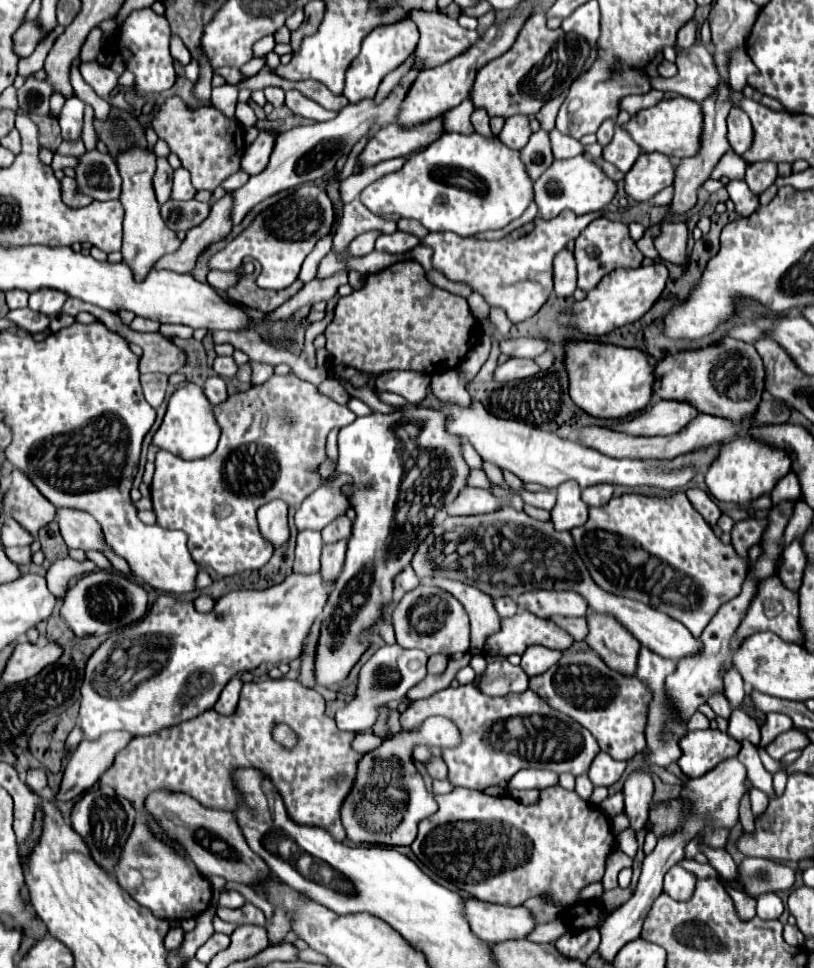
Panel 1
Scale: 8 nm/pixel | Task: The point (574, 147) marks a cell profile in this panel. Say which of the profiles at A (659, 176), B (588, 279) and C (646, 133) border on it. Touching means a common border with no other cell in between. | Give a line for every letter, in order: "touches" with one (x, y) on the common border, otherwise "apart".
A: apart
B: apart
C: apart

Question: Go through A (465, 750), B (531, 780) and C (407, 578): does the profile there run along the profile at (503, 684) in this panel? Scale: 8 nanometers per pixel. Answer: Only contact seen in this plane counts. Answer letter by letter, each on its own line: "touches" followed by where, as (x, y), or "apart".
A: touches (497, 696)
B: apart
C: apart

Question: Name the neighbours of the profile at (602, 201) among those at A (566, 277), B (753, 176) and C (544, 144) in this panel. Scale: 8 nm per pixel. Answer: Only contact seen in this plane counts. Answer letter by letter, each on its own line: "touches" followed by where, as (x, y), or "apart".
A: apart
B: apart
C: touches (545, 170)

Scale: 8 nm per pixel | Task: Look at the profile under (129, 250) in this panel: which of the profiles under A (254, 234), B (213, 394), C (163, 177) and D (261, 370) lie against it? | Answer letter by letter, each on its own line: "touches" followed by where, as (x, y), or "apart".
A: apart
B: apart
C: touches (152, 183)
D: apart

